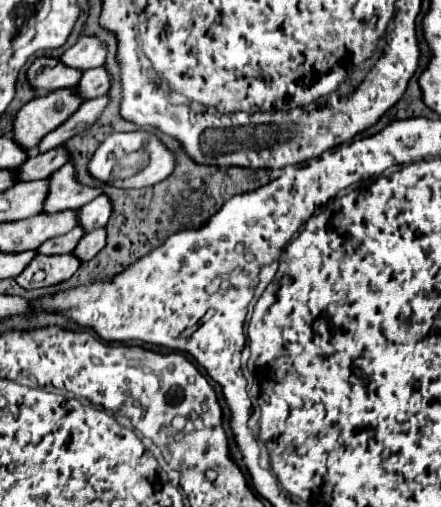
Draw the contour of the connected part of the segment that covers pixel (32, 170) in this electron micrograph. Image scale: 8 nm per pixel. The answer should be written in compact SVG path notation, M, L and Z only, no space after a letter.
M57 146L49 152L37 154L37 156L29 156L27 162L23 166L19 166L21 170L21 180L37 180L37 178L49 178L53 172L57 172L67 160L69 160L69 150L63 146Z

